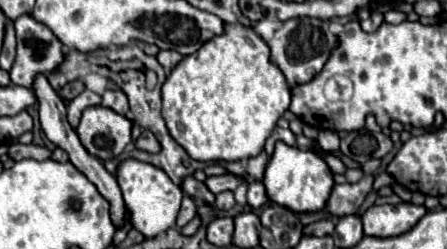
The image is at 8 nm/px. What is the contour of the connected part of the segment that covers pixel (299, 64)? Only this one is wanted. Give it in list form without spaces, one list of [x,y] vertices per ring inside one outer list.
[[[292,18],[282,24],[268,42],[272,50],[272,60],[284,72],[288,86],[310,82],[324,66],[330,50],[336,46],[336,36],[328,30],[328,24],[318,18]]]

